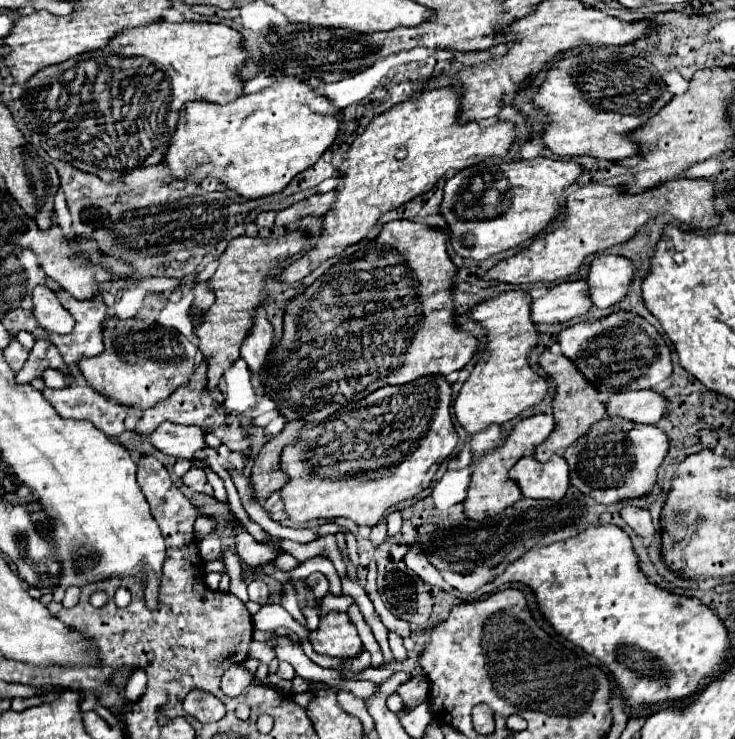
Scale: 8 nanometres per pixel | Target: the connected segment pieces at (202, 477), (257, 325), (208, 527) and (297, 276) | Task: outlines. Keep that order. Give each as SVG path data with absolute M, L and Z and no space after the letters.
M193 467L193 469L183 477L183 483L185 483L189 489L197 491L197 493L213 495L213 487L209 485L205 471L203 471L203 469L199 469L199 467Z
M257 311L255 319L253 319L253 325L247 333L247 339L241 345L241 357L245 359L245 363L249 365L249 369L253 373L261 371L261 367L267 359L269 347L271 347L271 339L273 339L271 323L267 321L263 311Z
M199 517L197 519L197 523L195 523L195 533L197 533L197 539L201 539L203 535L207 535L207 533L211 533L215 529L215 521L209 517Z
M299 259L299 261L291 263L289 267L285 267L285 269L277 275L277 279L283 281L283 283L297 283L297 281L301 281L305 275L309 275L309 261Z

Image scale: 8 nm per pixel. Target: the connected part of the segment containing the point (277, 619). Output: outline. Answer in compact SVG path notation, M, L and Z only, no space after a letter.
M263 605L257 615L253 615L253 627L263 631L275 631L279 627L287 627L297 633L299 639L307 639L309 631L297 623L281 605Z

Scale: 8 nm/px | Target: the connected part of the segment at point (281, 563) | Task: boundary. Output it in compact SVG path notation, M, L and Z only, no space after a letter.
M283 553L281 559L277 559L277 561L273 561L273 563L275 563L275 567L281 569L281 571L293 571L293 569L299 565L299 561L297 561L293 555L289 555L289 553Z

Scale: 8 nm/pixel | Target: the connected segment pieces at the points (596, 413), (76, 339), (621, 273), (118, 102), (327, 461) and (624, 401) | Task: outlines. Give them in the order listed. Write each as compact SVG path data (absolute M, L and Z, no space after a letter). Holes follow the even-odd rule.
M543 351L539 357L539 365L555 381L555 397L551 403L551 415L555 419L555 431L533 453L533 457L537 461L545 463L545 461L549 461L551 455L563 453L563 449L567 449L567 445L575 443L583 433L587 433L587 429L593 423L601 421L605 415L605 409L603 409L603 403L599 401L599 391L575 369L575 365L571 365L571 361L567 361L567 357L553 355L551 351Z
M89 299L89 313L87 313L87 301L67 301L69 305L65 305L65 309L73 309L73 319L75 319L75 327L73 331L67 335L69 341L65 341L65 337L61 337L59 341L55 341L55 345L59 347L63 361L67 365L77 363L81 357L91 357L91 355L99 355L103 351L103 339L101 339L101 321L105 319L105 303Z
M599 255L591 261L587 273L589 297L595 307L607 309L619 303L633 281L635 267L629 259L619 255Z
M159 21L143 27L121 29L103 49L37 71L23 85L19 97L25 109L23 123L41 137L41 147L51 159L65 161L103 181L115 181L133 169L151 167L163 159L175 133L183 103L209 101L225 105L241 97L243 81L237 77L237 69L245 63L245 57L247 51L241 47L241 35L223 23Z
M431 375L403 387L381 387L361 401L347 403L319 425L305 429L301 437L281 451L281 471L285 471L289 477L287 485L281 487L281 499L289 519L295 523L305 523L319 517L347 517L365 527L381 523L389 507L427 489L435 471L439 469L439 463L455 449L457 433L451 423L450 406L451 385L445 383L443 377ZM371 473L377 473L379 479L371 479Z
M623 391L605 399L607 415L617 415L627 421L655 425L667 413L667 401L655 391Z

